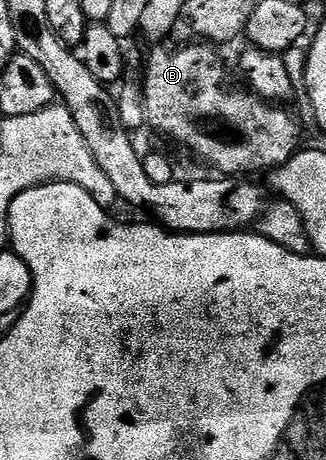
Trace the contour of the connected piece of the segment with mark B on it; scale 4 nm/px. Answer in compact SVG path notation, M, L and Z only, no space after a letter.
M194 40L189 44L176 44L180 46L158 46L146 58L146 92L144 90L144 107L146 109L146 121L150 126L154 125L162 134L170 134L174 142L179 142L182 146L187 146L198 158L203 158L210 166L215 166L217 173L222 176L250 176L253 170L262 170L269 172L276 166L282 166L284 163L298 153L300 144L298 144L298 122L281 105L266 101L265 98L259 98L257 94L249 89L237 90L230 86L230 74L226 71L226 62L217 54L215 47L206 40Z

